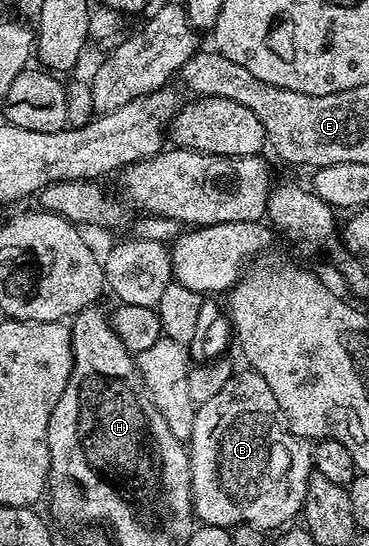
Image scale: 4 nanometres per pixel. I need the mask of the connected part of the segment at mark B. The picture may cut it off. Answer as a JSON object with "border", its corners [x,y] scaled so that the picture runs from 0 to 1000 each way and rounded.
{"border":[[[680,678],[659,679],[642,679],[629,687],[623,700],[612,700],[612,707],[602,714],[591,714],[591,722],[580,722],[580,729],[569,729],[569,736],[545,740],[531,749],[531,778],[520,789],[518,808],[507,815],[509,852],[520,863],[520,936],[542,960],[577,960],[621,971],[637,967],[642,960],[675,960],[707,971],[729,971],[726,967],[759,971],[789,962],[799,954],[791,951],[799,945],[805,951],[821,940],[824,921],[829,919],[829,890],[851,868],[846,813],[832,804],[805,799],[789,780],[780,778],[780,767],[764,751],[764,744],[753,744],[753,729],[743,729],[732,707],[721,707],[721,692],[710,692]]]}

